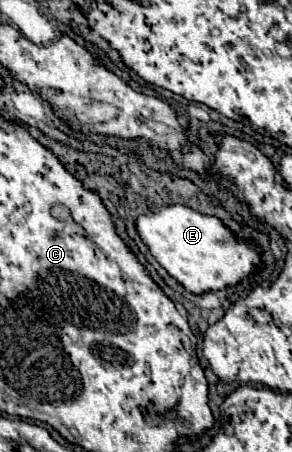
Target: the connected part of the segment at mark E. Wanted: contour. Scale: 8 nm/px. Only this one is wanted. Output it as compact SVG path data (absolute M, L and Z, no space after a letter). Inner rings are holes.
M174 204L156 212L146 212L136 218L136 232L156 258L156 262L188 292L204 294L238 284L254 268L258 268L260 254L252 244L234 240L232 232L214 216L204 216L188 206Z

